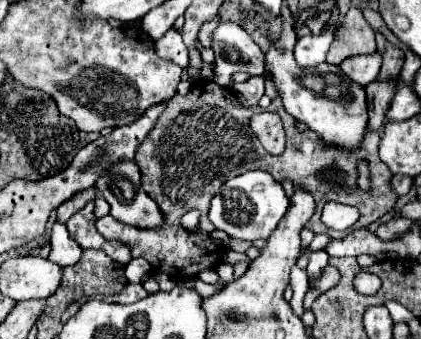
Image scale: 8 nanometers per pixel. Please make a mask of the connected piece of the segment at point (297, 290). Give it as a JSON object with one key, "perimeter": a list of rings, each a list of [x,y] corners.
{"perimeter":[[[296,265],[292,267],[290,271],[290,285],[294,289],[294,297],[290,301],[290,307],[296,311],[296,315],[302,315],[304,309],[302,309],[302,299],[304,299],[304,293],[308,291],[308,275],[304,269],[298,269]]]}

